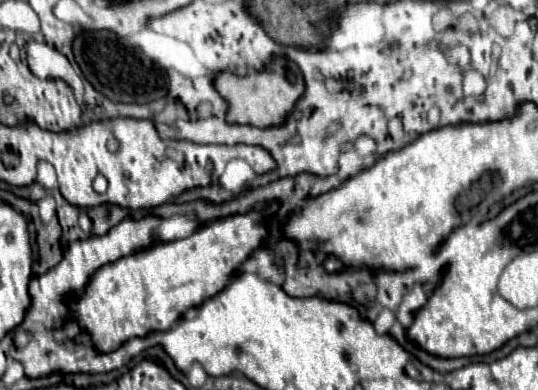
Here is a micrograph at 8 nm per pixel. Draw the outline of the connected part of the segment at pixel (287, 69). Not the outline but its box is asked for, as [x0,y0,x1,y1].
[212,56,304,126]

